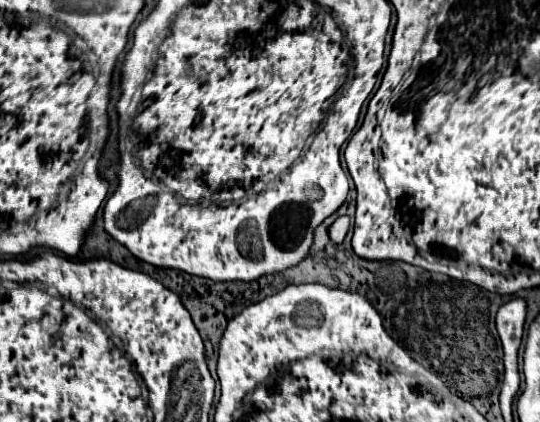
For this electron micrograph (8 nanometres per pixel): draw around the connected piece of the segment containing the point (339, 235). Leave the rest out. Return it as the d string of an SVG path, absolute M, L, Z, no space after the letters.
M348 216L336 218L336 220L332 222L332 226L330 226L330 238L332 238L332 242L336 242L336 244L342 242L344 236L346 236L346 232L348 232L348 226L350 226Z

